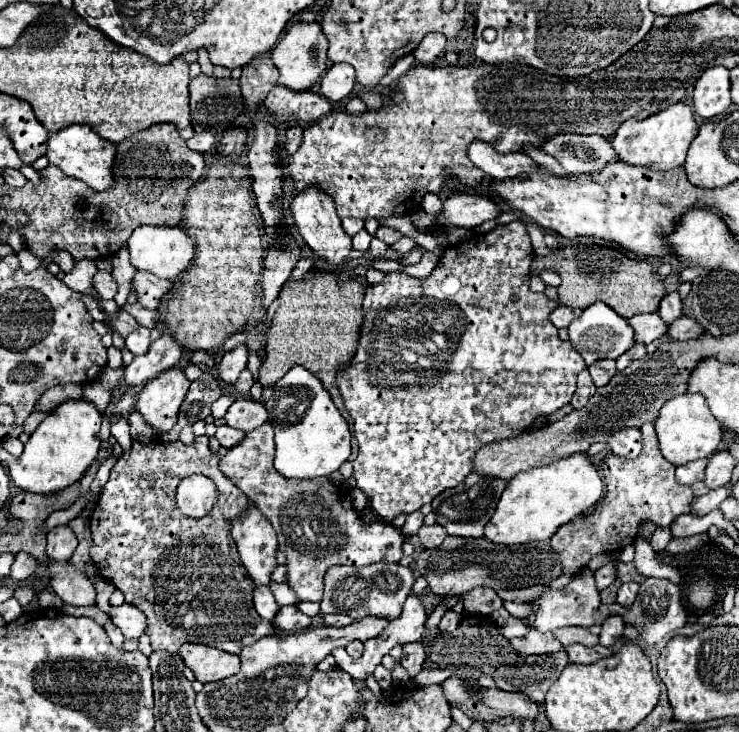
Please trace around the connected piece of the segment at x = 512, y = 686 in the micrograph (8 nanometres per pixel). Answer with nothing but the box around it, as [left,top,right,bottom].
[492,649,566,703]

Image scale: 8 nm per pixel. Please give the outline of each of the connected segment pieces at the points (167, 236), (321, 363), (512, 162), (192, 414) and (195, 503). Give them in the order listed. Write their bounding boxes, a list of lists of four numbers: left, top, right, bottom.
[[128,225,194,279],[260,269,364,423],[466,139,538,181],[178,371,222,427],[176,475,218,519]]

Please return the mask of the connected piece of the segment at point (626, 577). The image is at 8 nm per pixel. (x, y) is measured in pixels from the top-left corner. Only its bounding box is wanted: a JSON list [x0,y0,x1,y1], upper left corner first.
[616,561,644,583]

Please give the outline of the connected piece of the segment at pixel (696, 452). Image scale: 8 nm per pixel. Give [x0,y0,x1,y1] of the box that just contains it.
[654,393,722,465]

